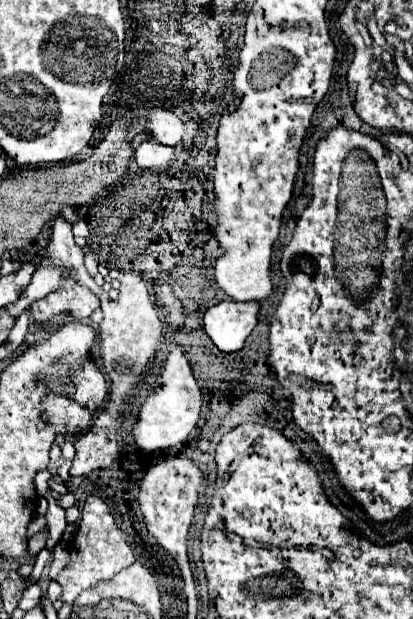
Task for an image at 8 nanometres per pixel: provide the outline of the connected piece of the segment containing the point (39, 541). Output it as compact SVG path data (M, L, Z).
M39 531L37 532L28 543L28 554L36 556L42 548L45 547L46 540L49 536L49 531Z

